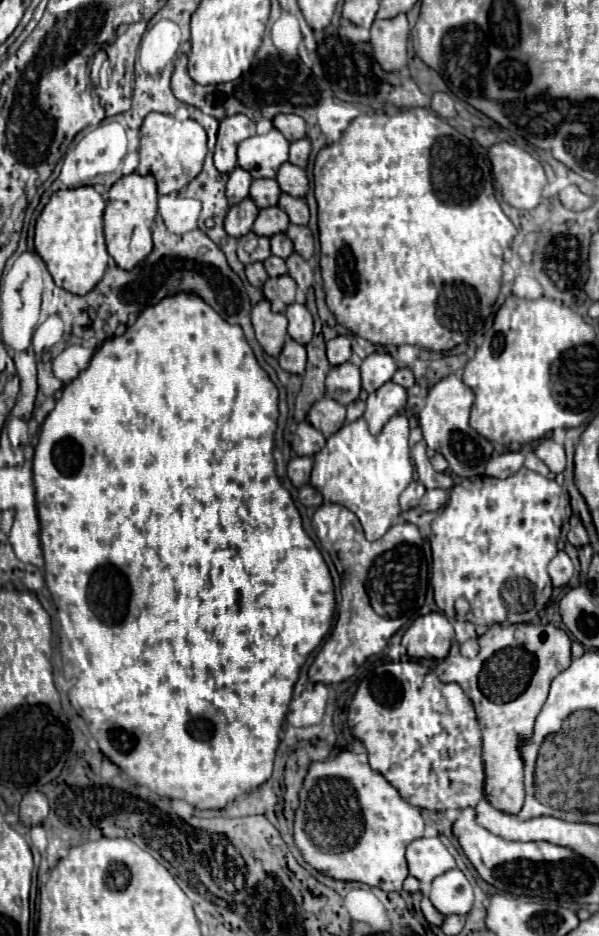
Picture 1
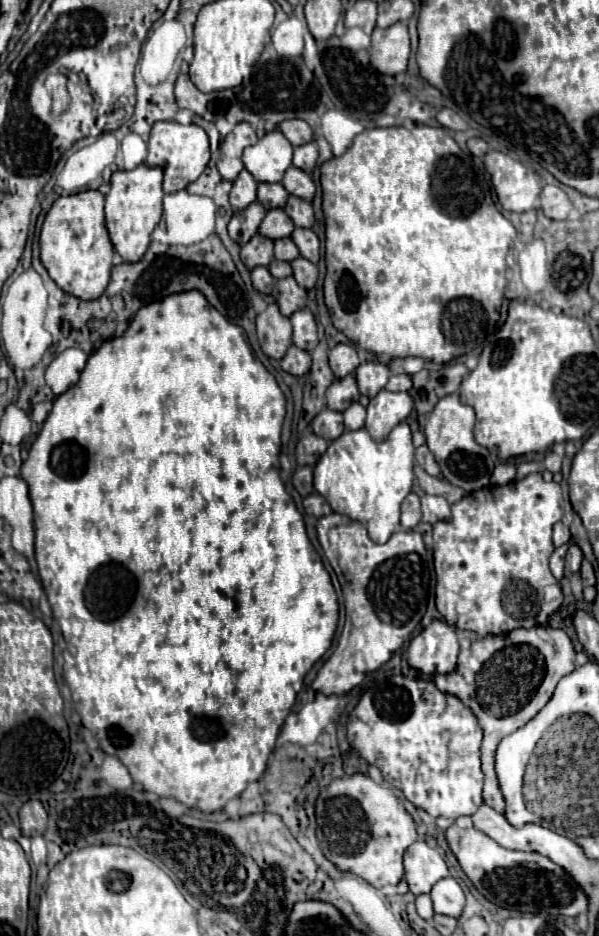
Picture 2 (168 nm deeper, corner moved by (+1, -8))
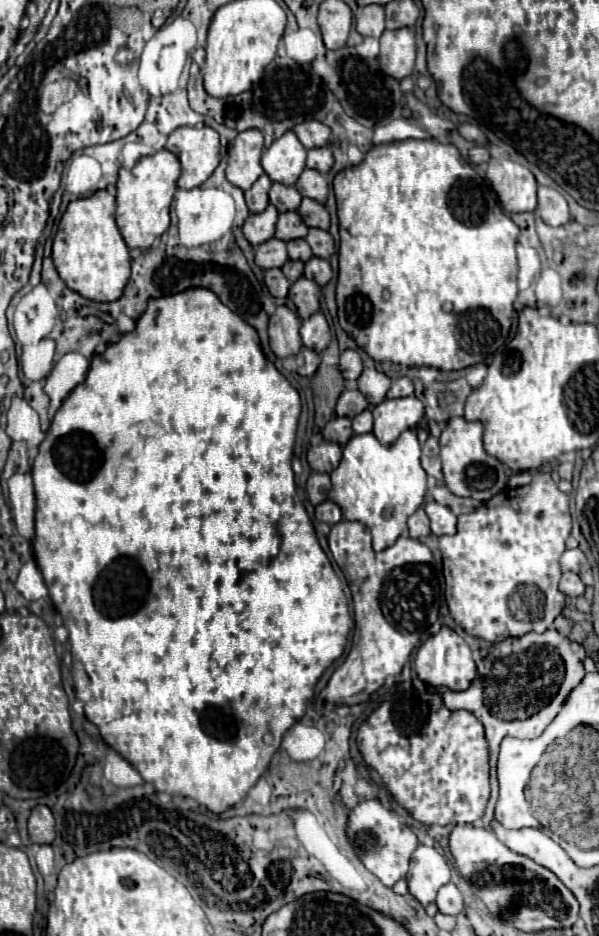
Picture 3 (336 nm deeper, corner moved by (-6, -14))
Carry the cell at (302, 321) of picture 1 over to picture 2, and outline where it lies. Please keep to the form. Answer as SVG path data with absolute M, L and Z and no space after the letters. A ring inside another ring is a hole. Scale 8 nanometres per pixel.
M305 308L299 310L291 316L291 326L293 326L293 344L305 352L311 352L319 340L317 340L317 324L313 314Z

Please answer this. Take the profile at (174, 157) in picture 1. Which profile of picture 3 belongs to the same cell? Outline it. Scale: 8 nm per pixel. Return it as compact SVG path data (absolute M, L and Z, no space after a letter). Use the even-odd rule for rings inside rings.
M210 126L176 128L166 148L180 158L182 174L178 178L180 188L196 188L208 180L220 162L218 132Z

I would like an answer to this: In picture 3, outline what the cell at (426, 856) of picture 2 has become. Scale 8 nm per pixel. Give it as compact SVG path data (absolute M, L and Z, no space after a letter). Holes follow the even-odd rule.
M418 846L410 858L410 870L406 874L410 894L422 904L436 900L440 886L450 882L450 868L444 856L430 846Z

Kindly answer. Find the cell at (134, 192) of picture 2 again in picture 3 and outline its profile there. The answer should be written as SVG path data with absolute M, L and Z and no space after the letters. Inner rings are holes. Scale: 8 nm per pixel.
M158 150L152 156L142 156L132 170L120 170L118 174L118 210L116 224L128 248L148 248L170 226L170 202L176 192L176 180L180 176L180 160L170 150Z

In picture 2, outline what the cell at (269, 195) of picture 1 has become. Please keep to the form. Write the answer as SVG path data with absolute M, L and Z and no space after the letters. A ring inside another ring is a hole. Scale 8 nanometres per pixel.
M259 184L257 188L257 200L265 206L265 210L271 208L283 208L287 202L289 194L285 192L285 188L281 184Z

